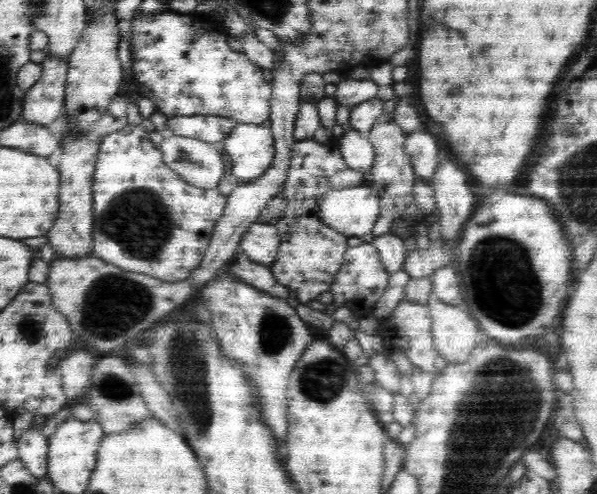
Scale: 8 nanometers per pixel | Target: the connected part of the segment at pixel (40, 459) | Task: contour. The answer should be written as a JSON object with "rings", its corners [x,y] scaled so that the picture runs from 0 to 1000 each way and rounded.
{"rings":[[[49,864],[28,891],[32,929],[42,937],[45,951],[50,951],[52,960],[57,960],[65,968],[77,968],[79,937],[80,937],[80,883],[72,879],[72,872],[65,872],[62,864]]]}

